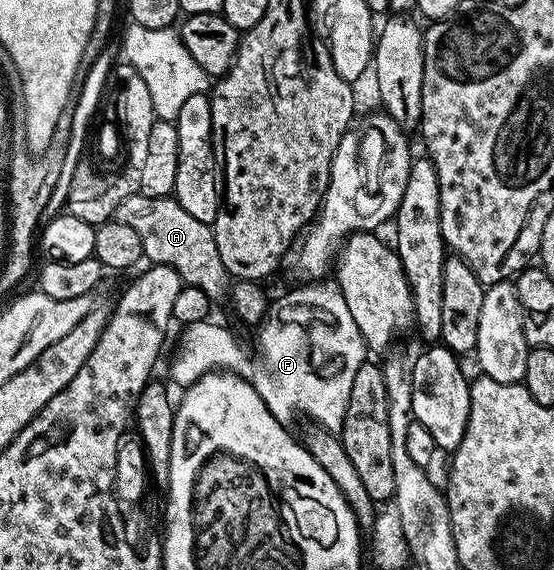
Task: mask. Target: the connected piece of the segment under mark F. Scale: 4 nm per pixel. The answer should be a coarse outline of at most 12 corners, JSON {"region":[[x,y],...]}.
{"region":[[337,285],[288,291],[262,362],[214,320],[181,331],[169,381],[233,372],[278,422],[341,431],[366,341]]}

